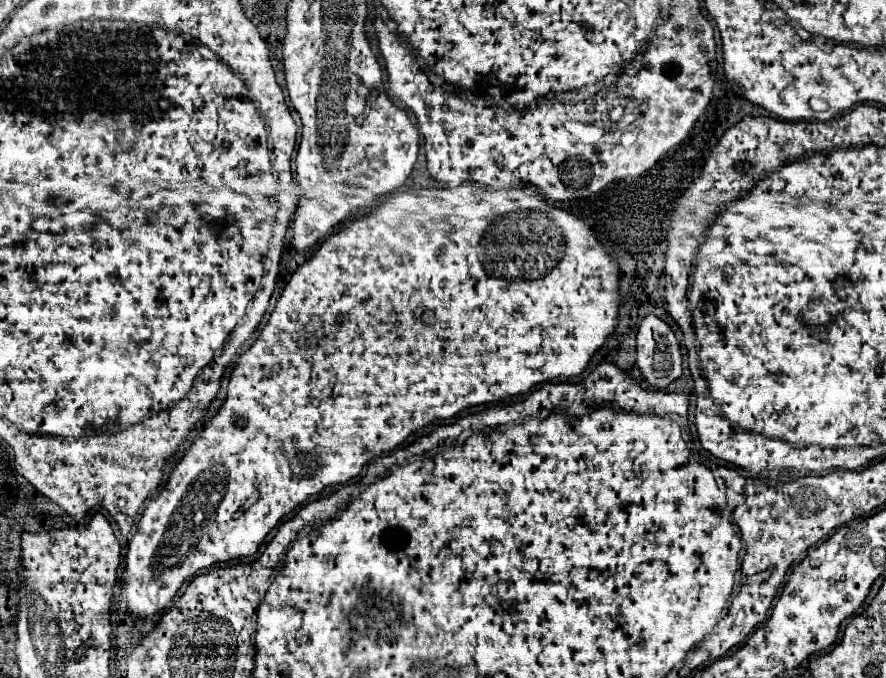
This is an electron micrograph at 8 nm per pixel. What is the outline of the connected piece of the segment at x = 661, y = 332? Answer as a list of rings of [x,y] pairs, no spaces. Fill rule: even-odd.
[[[649,314],[637,332],[637,368],[649,388],[665,390],[681,376],[681,348],[671,328]]]

